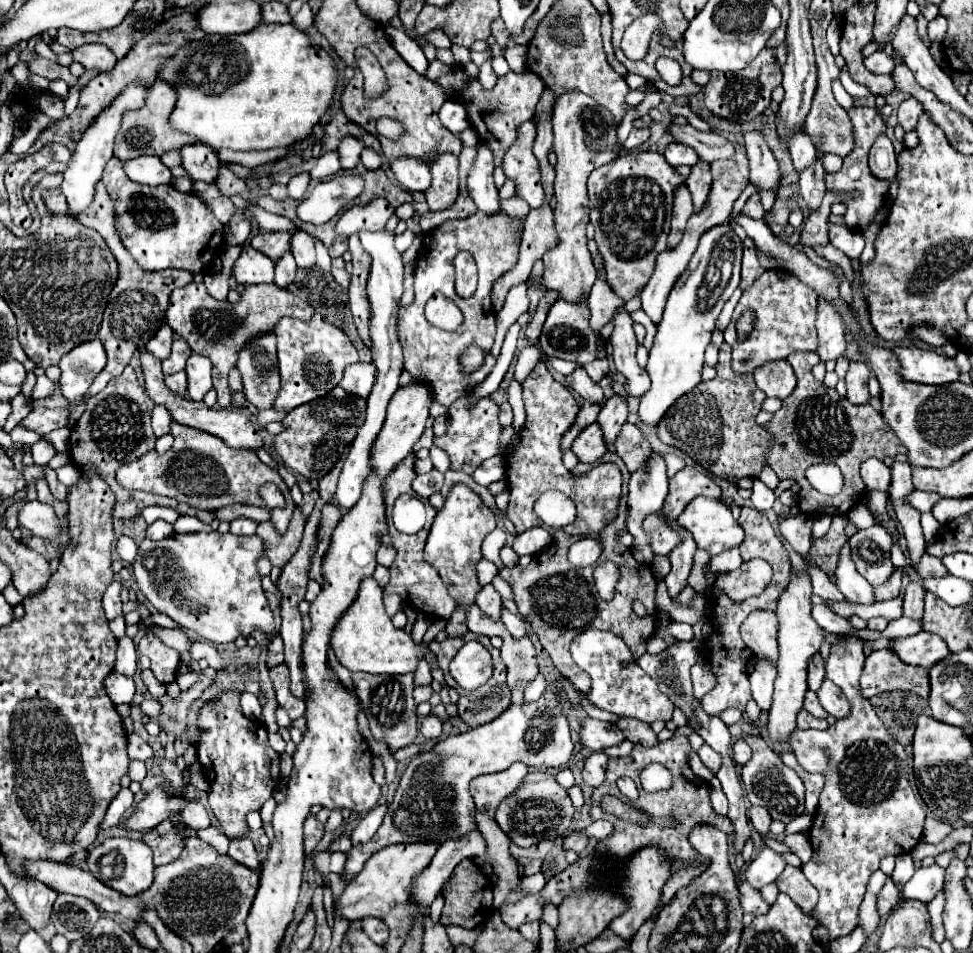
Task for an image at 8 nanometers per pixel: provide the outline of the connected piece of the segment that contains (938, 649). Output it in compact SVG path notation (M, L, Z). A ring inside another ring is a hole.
M925 630L905 638L891 638L889 642L891 642L891 650L895 650L895 654L899 654L899 658L903 658L903 662L911 666L931 668L937 660L949 654L947 644L937 634Z

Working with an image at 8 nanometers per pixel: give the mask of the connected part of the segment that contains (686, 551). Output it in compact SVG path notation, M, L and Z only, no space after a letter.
M659 512L659 516L681 536L681 544L675 546L675 548L669 552L671 572L669 572L669 576L665 578L669 596L675 598L675 596L687 586L685 580L687 580L689 570L691 570L691 566L693 566L693 554L695 554L697 546L695 546L695 540L691 538L691 534L687 534L687 530L683 530L683 526L679 526L677 520L667 518L663 512Z

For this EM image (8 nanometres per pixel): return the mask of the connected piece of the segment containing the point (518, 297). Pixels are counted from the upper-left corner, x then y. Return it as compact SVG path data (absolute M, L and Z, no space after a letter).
M519 284L519 286L513 286L507 294L507 300L505 300L505 306L497 312L497 336L495 336L495 344L491 348L491 354L497 356L499 350L501 350L501 344L503 344L503 338L509 330L509 326L523 314L527 312L527 306L529 306L529 298L527 298L527 284Z

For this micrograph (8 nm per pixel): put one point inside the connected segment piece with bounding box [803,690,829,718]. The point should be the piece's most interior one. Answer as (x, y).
(812, 704)

